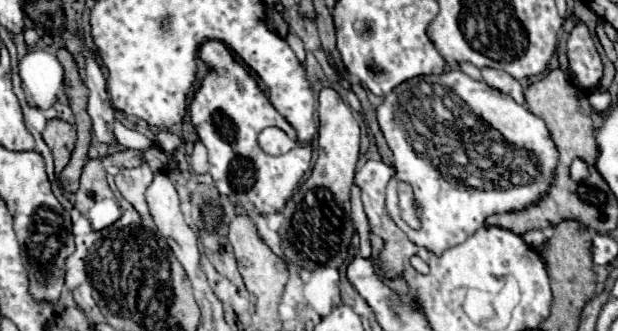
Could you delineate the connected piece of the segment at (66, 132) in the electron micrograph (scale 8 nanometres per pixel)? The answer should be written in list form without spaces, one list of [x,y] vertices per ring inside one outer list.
[[[49,119],[47,127],[43,129],[43,139],[55,157],[55,173],[59,175],[71,157],[71,151],[77,139],[75,127],[61,119]]]

